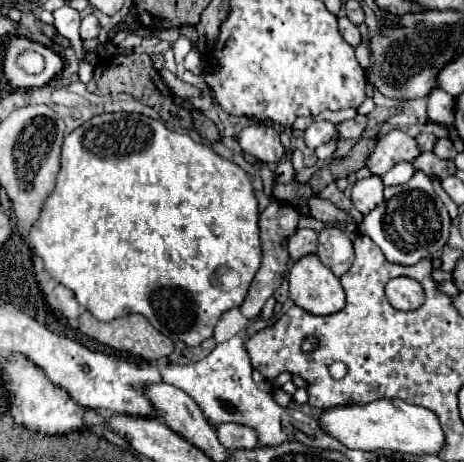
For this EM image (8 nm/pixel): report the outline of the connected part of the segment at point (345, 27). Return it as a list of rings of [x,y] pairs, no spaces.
[[[339,17],[339,31],[343,35],[343,39],[351,45],[351,47],[357,47],[361,43],[361,33],[359,33],[359,27],[355,23],[351,23],[347,17]]]

